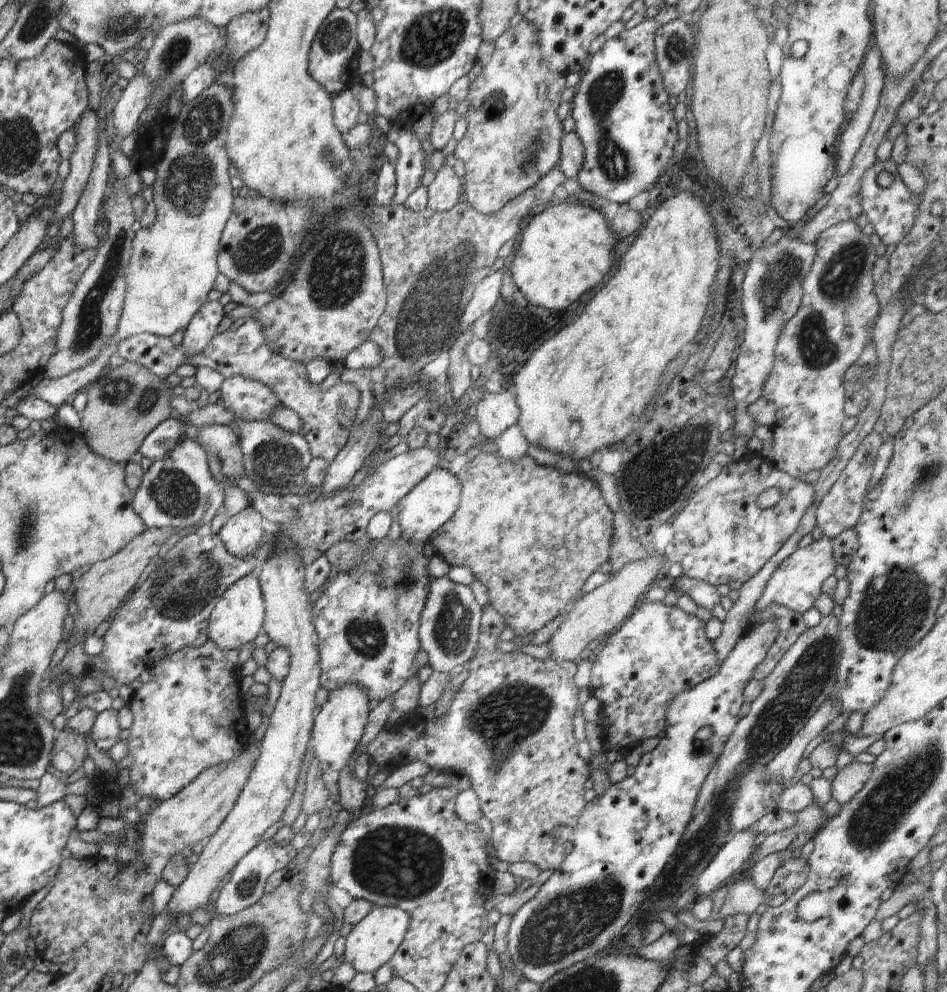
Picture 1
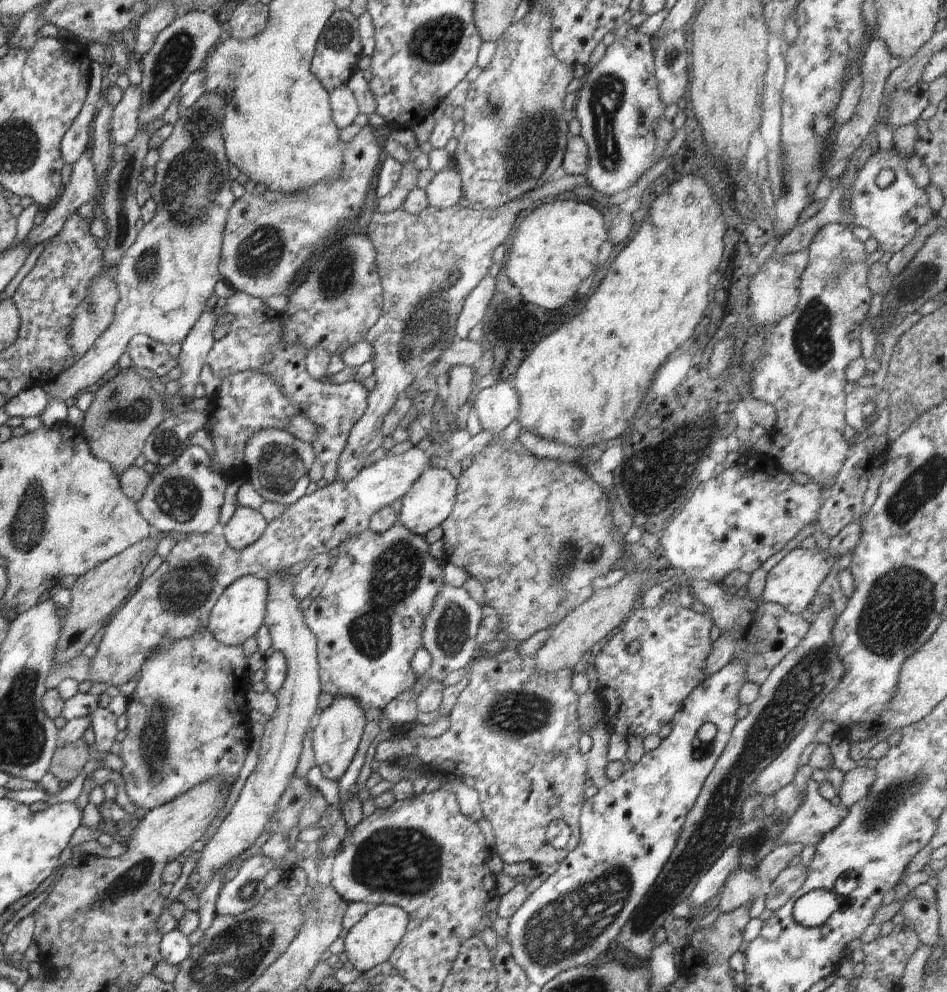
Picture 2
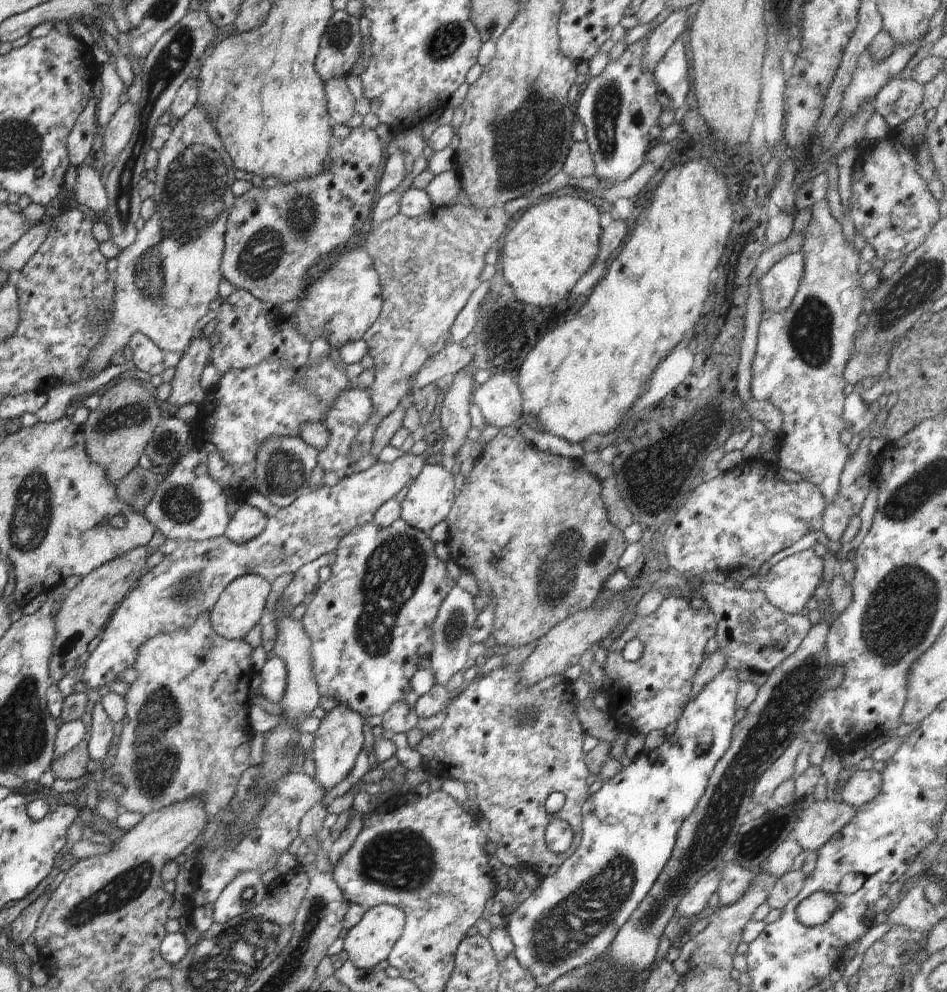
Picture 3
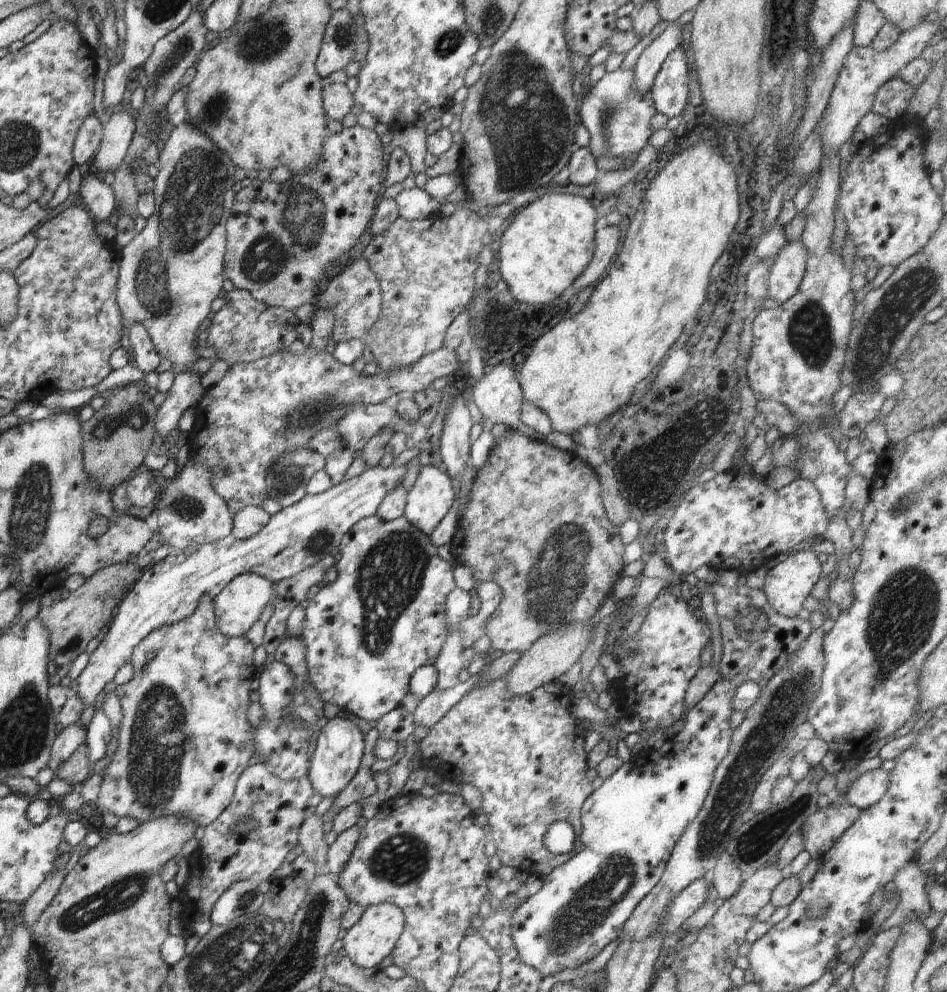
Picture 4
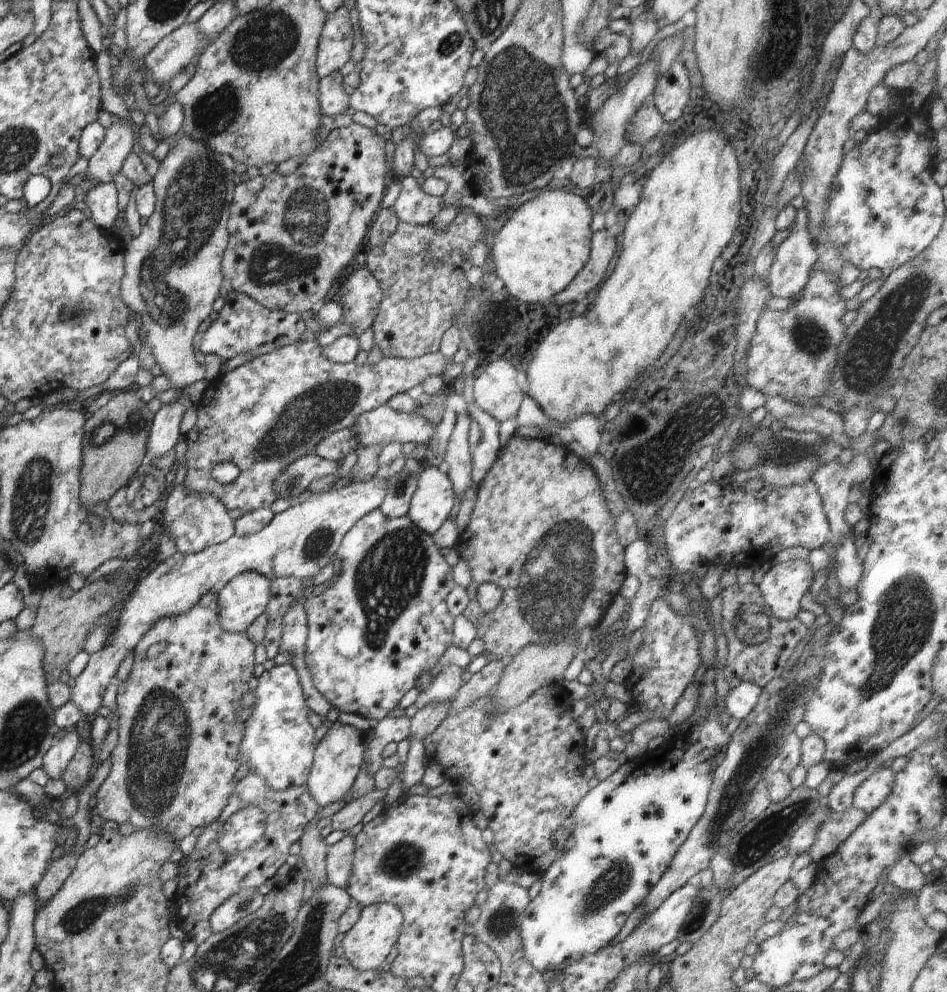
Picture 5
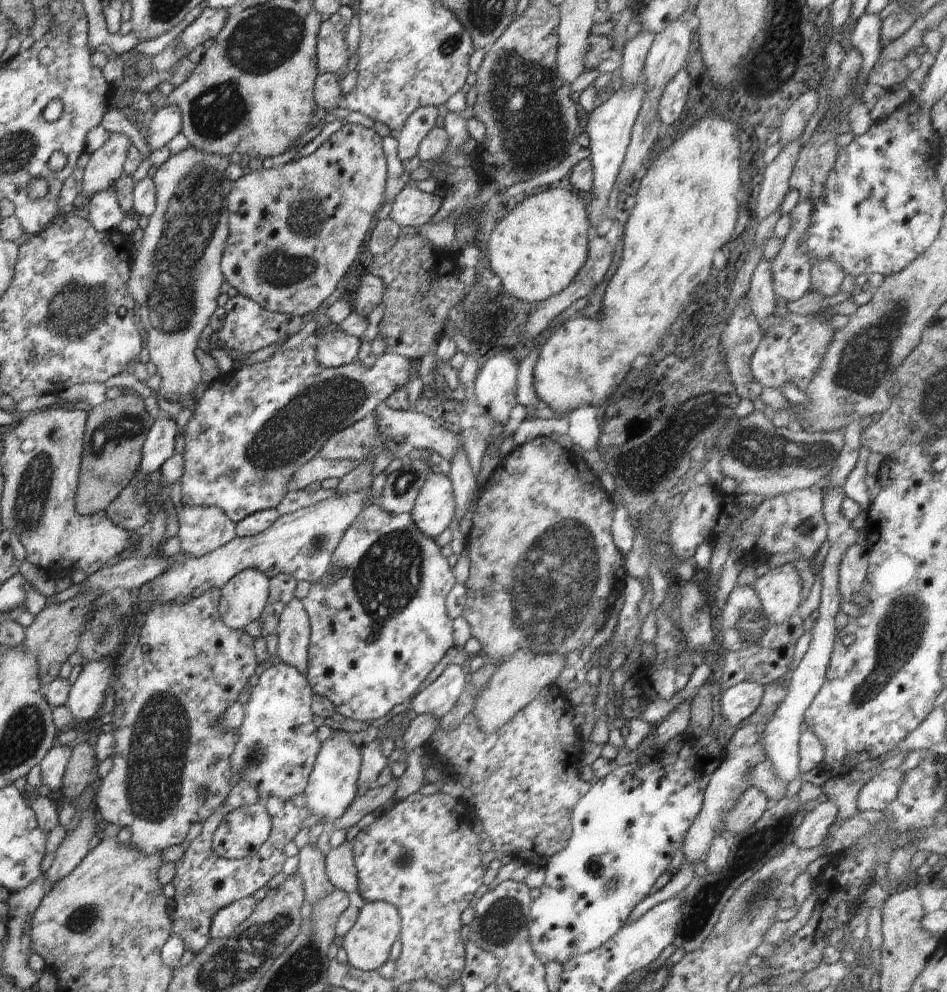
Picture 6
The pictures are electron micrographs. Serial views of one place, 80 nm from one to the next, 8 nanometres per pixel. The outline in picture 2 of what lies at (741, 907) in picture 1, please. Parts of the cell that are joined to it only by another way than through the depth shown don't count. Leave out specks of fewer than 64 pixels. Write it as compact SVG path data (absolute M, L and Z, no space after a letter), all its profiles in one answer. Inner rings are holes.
M734 869L724 883L718 907L722 913L729 913L741 906L755 905L750 918L756 918L765 909L765 898L770 885L770 881L764 882L749 869Z

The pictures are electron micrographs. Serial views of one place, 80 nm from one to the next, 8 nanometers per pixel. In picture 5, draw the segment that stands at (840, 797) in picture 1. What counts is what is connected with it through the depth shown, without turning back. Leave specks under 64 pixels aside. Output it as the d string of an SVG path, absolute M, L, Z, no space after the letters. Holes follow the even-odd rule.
M884 767L873 772L854 791L852 806L871 813L890 794L895 781L895 774L891 769Z

